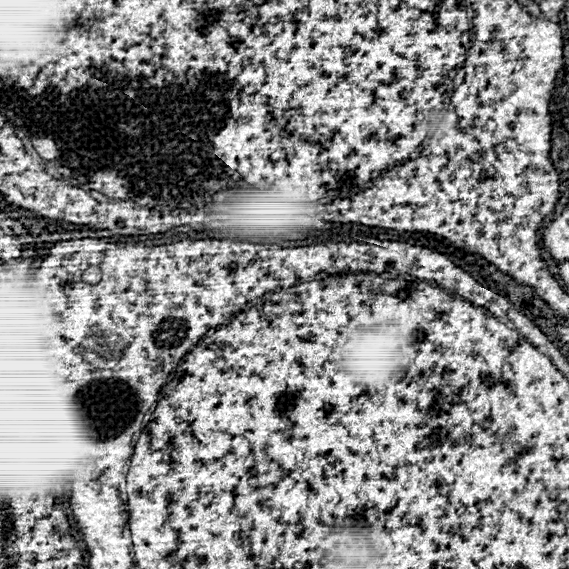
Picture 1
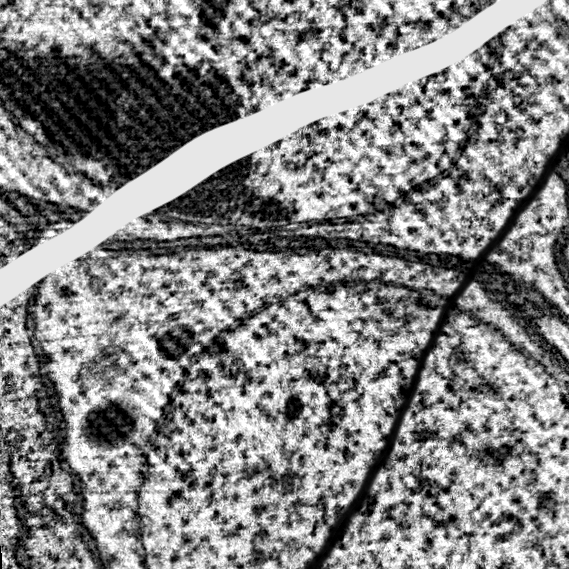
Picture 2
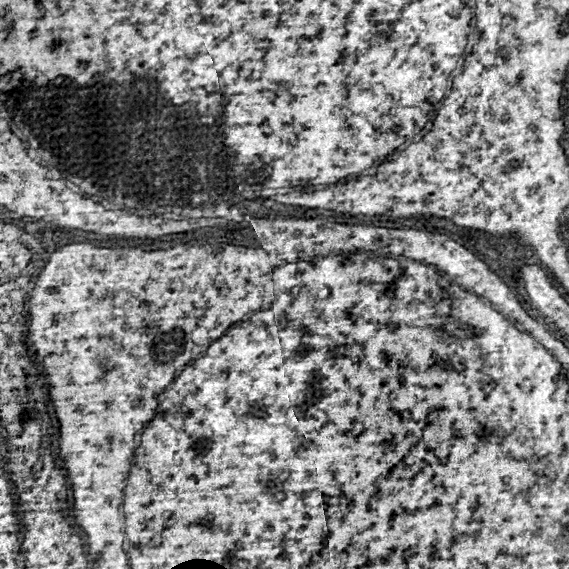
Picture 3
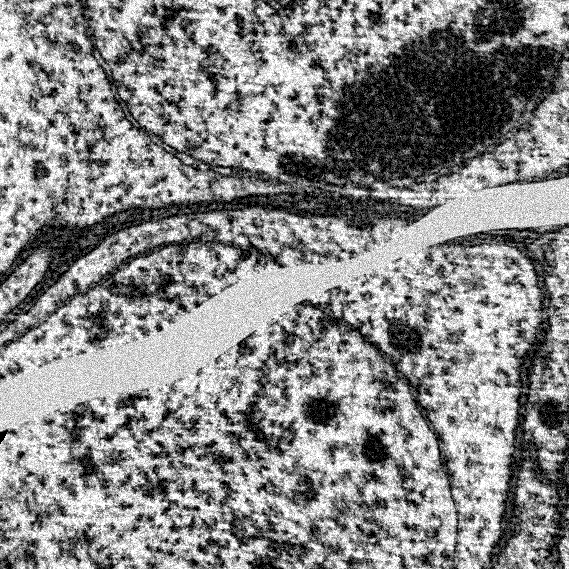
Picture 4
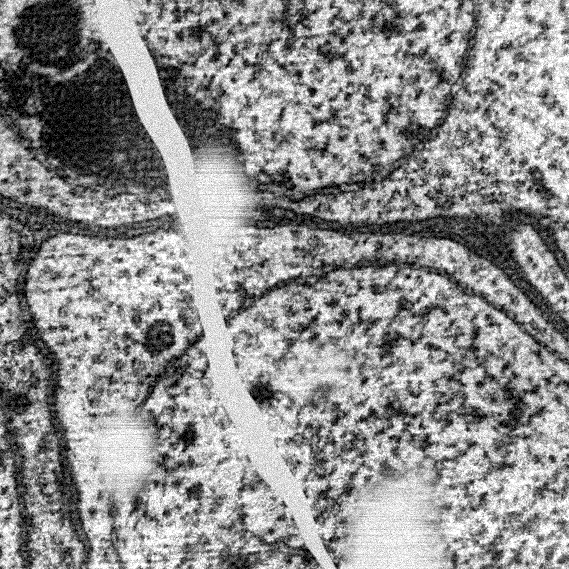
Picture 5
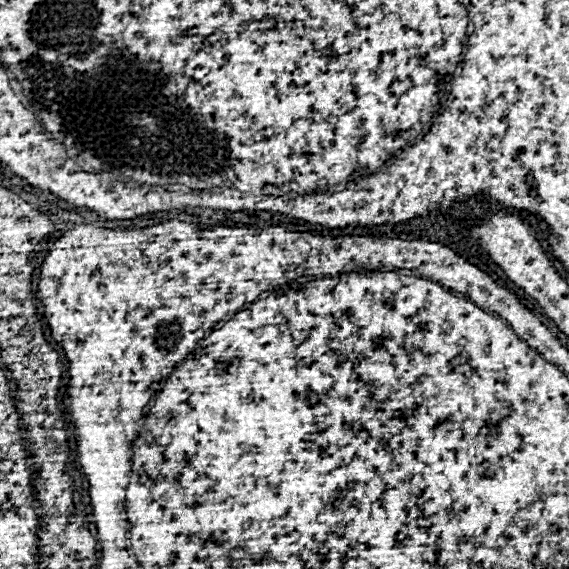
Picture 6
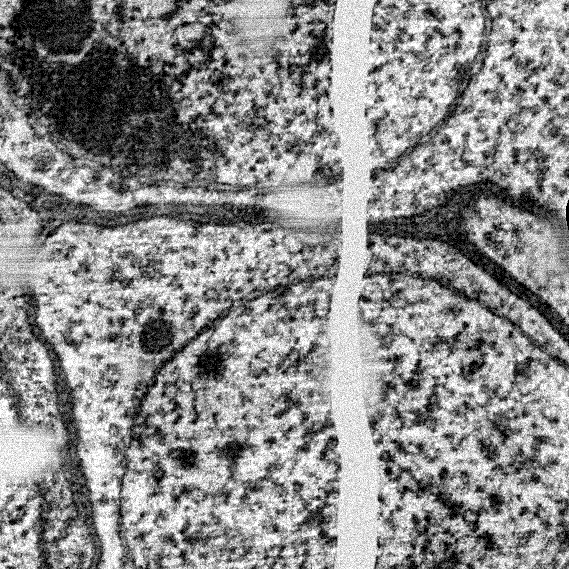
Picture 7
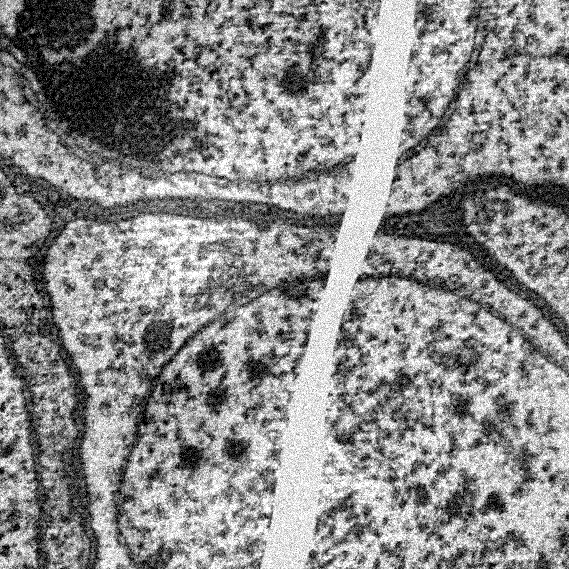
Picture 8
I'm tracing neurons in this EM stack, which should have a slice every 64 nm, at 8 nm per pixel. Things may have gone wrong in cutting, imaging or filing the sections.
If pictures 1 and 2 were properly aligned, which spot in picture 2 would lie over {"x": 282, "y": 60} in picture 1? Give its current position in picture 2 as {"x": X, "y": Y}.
{"x": 291, "y": 55}

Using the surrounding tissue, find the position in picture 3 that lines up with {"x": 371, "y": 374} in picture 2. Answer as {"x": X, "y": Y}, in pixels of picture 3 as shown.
{"x": 354, "y": 347}

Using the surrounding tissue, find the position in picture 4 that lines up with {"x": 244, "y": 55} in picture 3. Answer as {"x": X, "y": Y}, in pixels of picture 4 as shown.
{"x": 312, "y": 47}

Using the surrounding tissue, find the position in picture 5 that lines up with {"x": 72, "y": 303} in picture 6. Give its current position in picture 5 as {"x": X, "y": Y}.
{"x": 64, "y": 307}

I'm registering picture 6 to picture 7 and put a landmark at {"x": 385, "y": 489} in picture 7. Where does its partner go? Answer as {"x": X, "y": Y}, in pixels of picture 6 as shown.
{"x": 367, "y": 487}

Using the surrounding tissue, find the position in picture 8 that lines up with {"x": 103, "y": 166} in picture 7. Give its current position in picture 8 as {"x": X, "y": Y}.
{"x": 102, "y": 165}

